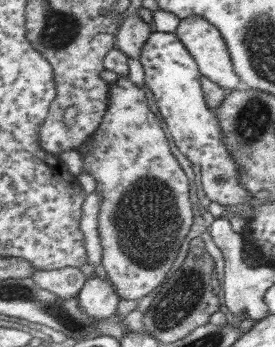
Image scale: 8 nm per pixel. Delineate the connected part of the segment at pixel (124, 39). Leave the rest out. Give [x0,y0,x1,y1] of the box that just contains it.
[117,16,152,60]

